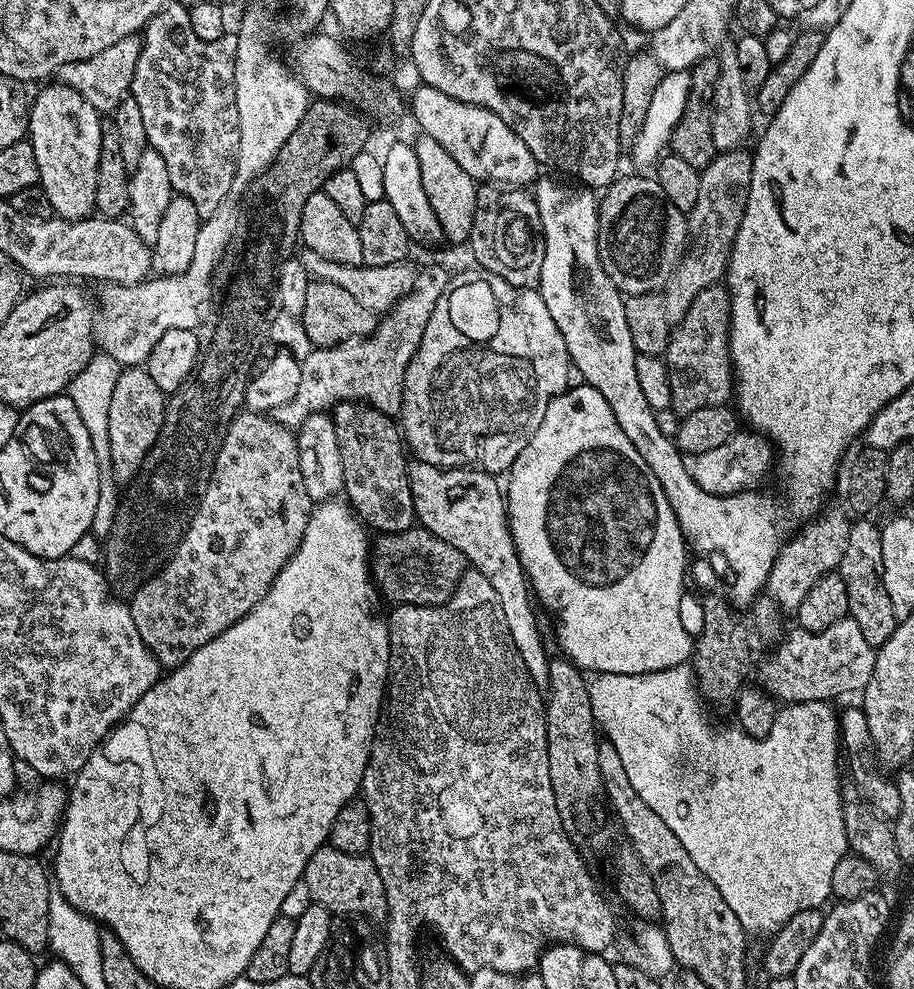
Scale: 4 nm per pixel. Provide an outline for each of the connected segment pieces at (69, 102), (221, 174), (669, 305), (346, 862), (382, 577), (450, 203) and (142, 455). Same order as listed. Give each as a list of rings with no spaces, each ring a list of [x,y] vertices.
[[[61,82],[52,83],[44,86],[49,88],[42,89],[31,101],[27,139],[34,146],[39,186],[46,192],[53,213],[66,220],[82,220],[91,217],[96,206],[94,194],[102,150],[102,116],[74,89]]]
[[[168,3],[142,29],[141,52],[134,66],[130,94],[142,109],[148,147],[162,154],[170,173],[173,193],[190,198],[198,206],[201,217],[207,218],[229,199],[236,173],[238,154],[238,102],[234,90],[235,35],[226,34],[214,42],[202,42],[190,26],[185,5]]]
[[[744,148],[721,152],[705,168],[700,169],[698,198],[694,202],[694,210],[687,213],[688,251],[662,289],[666,314],[672,321],[678,322],[683,318],[694,298],[698,298],[706,286],[721,283],[725,279],[734,238],[738,234],[738,226],[742,226],[751,177],[752,152]]]
[[[331,846],[319,848],[306,866],[302,883],[310,890],[313,904],[321,904],[333,914],[348,912],[344,914],[367,918],[373,922],[383,921],[387,917],[388,907],[382,878],[371,855],[351,856]]]
[[[413,526],[401,532],[385,532],[377,535],[370,548],[370,567],[380,595],[387,603],[389,600],[389,605],[445,604],[456,592],[460,579],[464,577],[466,561],[459,550],[442,542],[442,538],[430,534],[425,528]]]
[[[423,134],[417,137],[414,147],[418,156],[419,173],[422,174],[422,187],[430,200],[435,217],[441,223],[443,239],[448,242],[453,240],[456,244],[464,240],[465,243],[471,237],[474,226],[477,181],[472,180],[470,174],[466,174],[466,170],[462,170],[462,166],[454,162],[454,157],[448,151],[440,143],[434,142],[434,138]]]
[[[128,366],[121,371],[118,382],[114,385],[114,394],[110,397],[110,471],[117,481],[131,481],[140,471],[162,430],[166,394],[158,386],[154,386],[154,378],[150,378],[147,367]]]

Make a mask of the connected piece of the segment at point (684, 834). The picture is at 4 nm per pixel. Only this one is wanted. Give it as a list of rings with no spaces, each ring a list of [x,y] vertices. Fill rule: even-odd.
[[[683,663],[676,668],[646,674],[601,672],[589,683],[588,693],[599,731],[611,742],[614,750],[618,750],[618,758],[622,758],[622,767],[635,792],[650,810],[654,810],[654,814],[658,814],[658,818],[662,818],[662,822],[666,822],[666,826],[670,826],[670,830],[674,830],[686,854],[694,858],[694,866],[718,886],[718,894],[722,894],[726,906],[738,914],[738,922],[742,922],[745,933],[777,932],[786,921],[794,918],[794,914],[798,914],[798,910],[820,908],[829,903],[834,866],[849,851],[844,801],[840,799],[842,724],[831,703],[815,700],[809,704],[781,707],[774,726],[770,726],[770,734],[732,736],[732,740],[724,740],[724,744],[728,744],[728,752],[724,752],[728,764],[704,764],[704,768],[696,764],[700,780],[712,776],[712,784],[708,784],[708,800],[676,804],[676,788],[683,784],[684,772],[680,740],[684,740],[684,753],[692,752],[692,724],[704,724],[706,715],[691,667]],[[732,756],[740,756],[740,760],[732,764]]]

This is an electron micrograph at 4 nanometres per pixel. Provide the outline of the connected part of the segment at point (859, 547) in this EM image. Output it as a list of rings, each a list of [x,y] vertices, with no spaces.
[[[860,518],[850,530],[850,538],[846,538],[846,554],[842,554],[842,562],[838,569],[842,582],[846,582],[846,598],[848,599],[848,616],[862,629],[866,642],[872,648],[883,646],[894,634],[897,618],[894,606],[890,606],[890,597],[886,595],[886,586],[882,582],[882,534],[881,525],[875,524],[872,518]]]

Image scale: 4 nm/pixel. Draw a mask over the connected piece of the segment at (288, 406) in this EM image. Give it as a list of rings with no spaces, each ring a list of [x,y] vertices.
[[[432,266],[428,272],[420,271],[413,277],[412,288],[392,308],[391,312],[383,315],[377,321],[376,331],[370,336],[350,338],[338,343],[334,347],[315,347],[310,354],[300,363],[301,381],[298,382],[298,393],[290,402],[272,408],[270,413],[273,420],[291,428],[298,428],[311,413],[329,411],[343,400],[358,400],[371,404],[379,412],[387,416],[399,415],[401,403],[404,400],[404,378],[410,359],[417,352],[426,326],[430,324],[430,316],[438,299],[442,296],[450,283],[450,274],[440,266]]]

